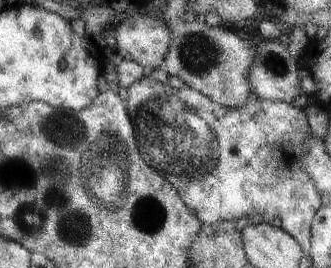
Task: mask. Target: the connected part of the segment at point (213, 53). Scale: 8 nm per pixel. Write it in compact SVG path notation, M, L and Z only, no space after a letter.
M168 18L166 21L171 29L171 44L164 61L156 69L162 69L169 76L176 75L191 88L197 89L227 108L239 108L248 98L255 97L251 93L251 85L247 80L255 58L255 47L248 40L242 39L236 32L231 32L225 25L212 27L196 19L184 22L180 18Z

